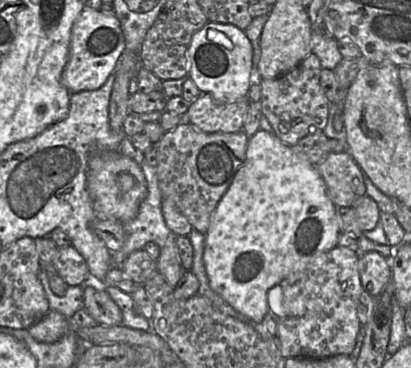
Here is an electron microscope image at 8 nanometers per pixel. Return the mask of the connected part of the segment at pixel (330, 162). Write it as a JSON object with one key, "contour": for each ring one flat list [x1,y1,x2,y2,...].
{"contour":[[330,152,326,159,317,165,317,170,325,181,328,195,336,207,352,207,357,199,366,195,364,173,348,152]]}

